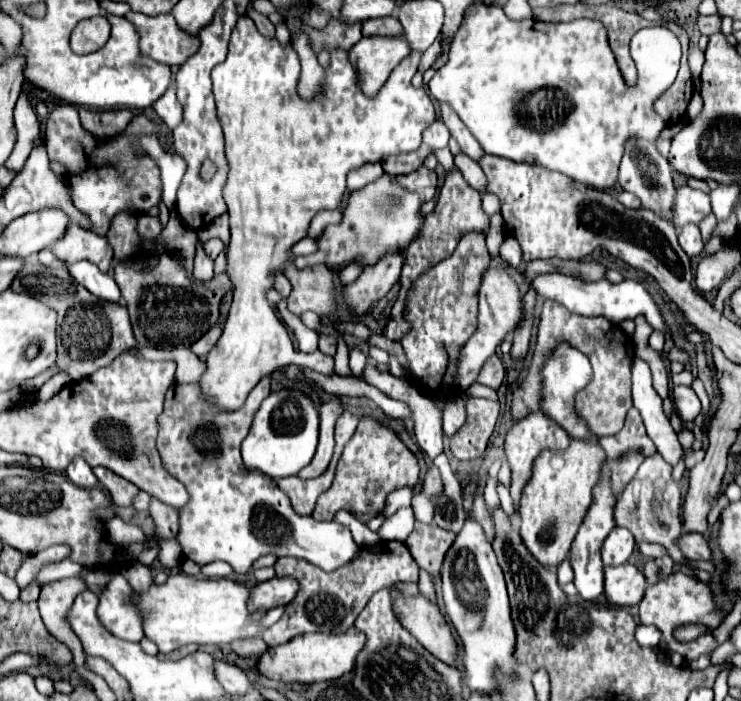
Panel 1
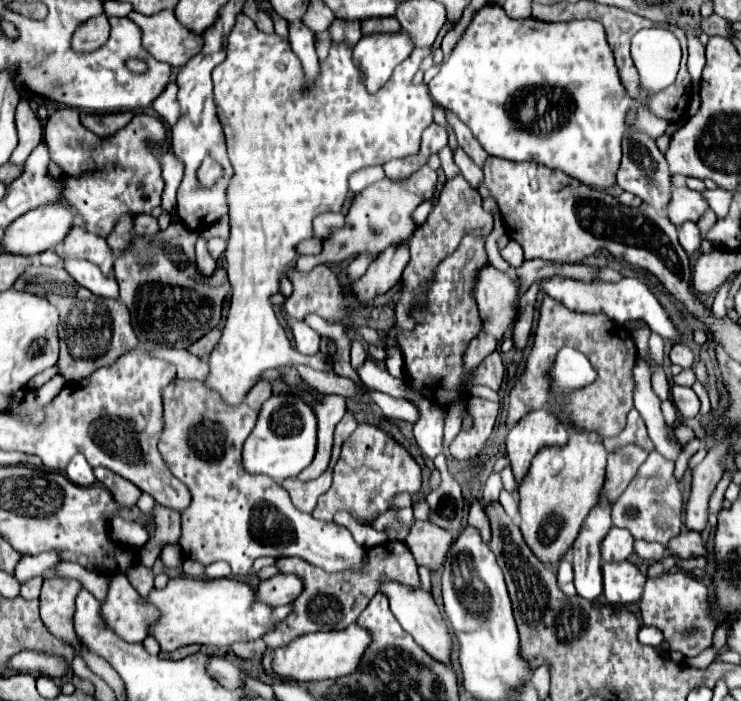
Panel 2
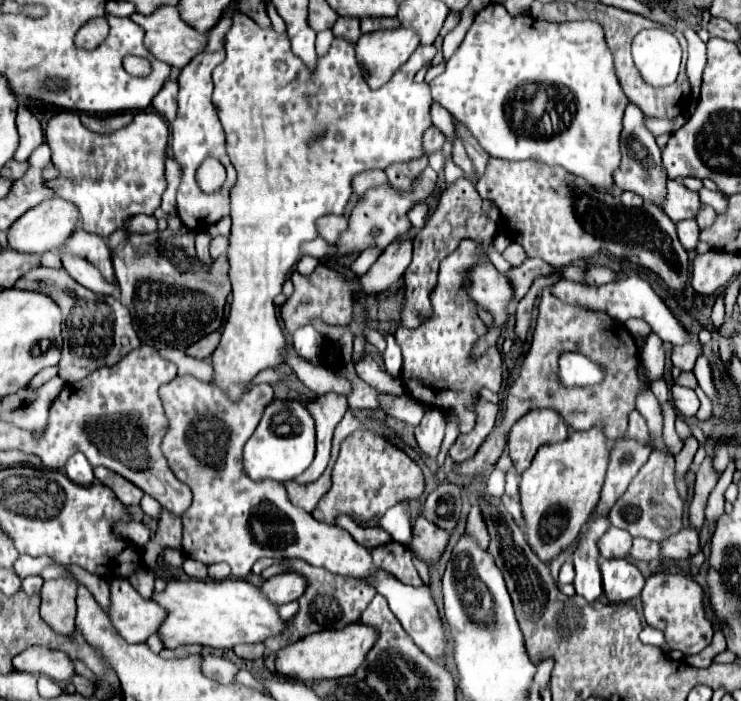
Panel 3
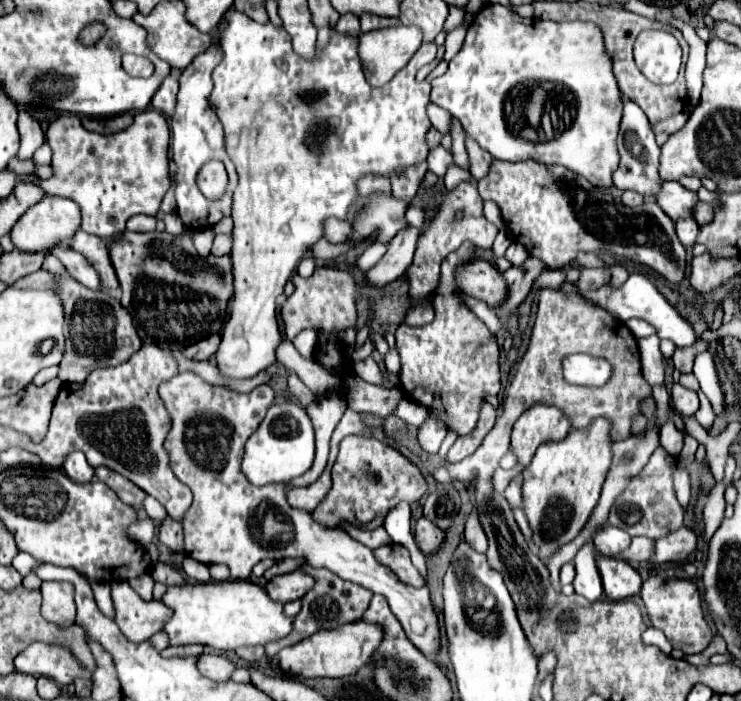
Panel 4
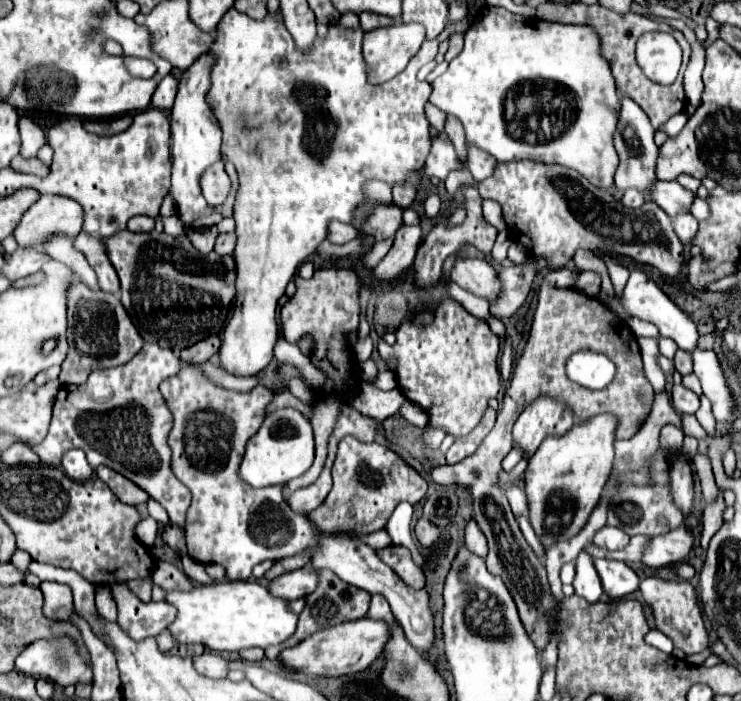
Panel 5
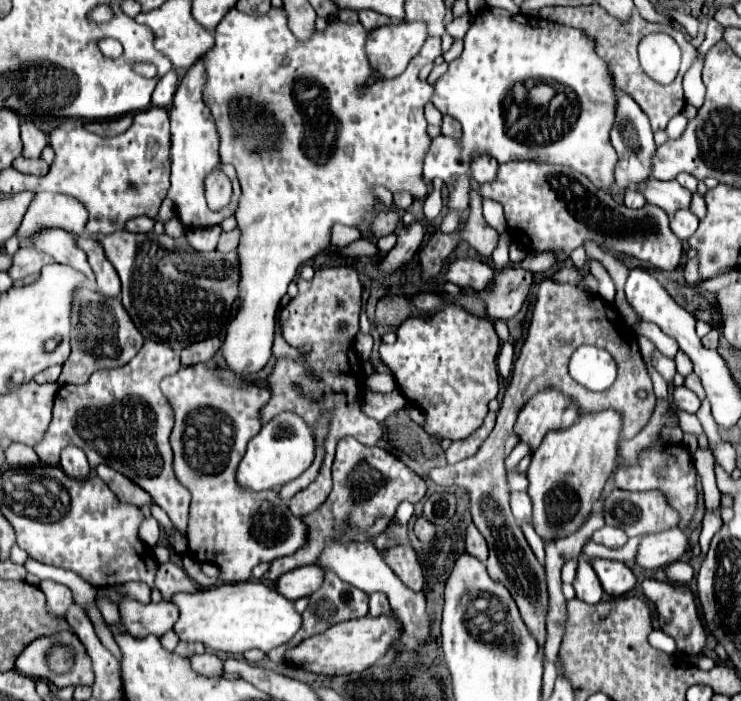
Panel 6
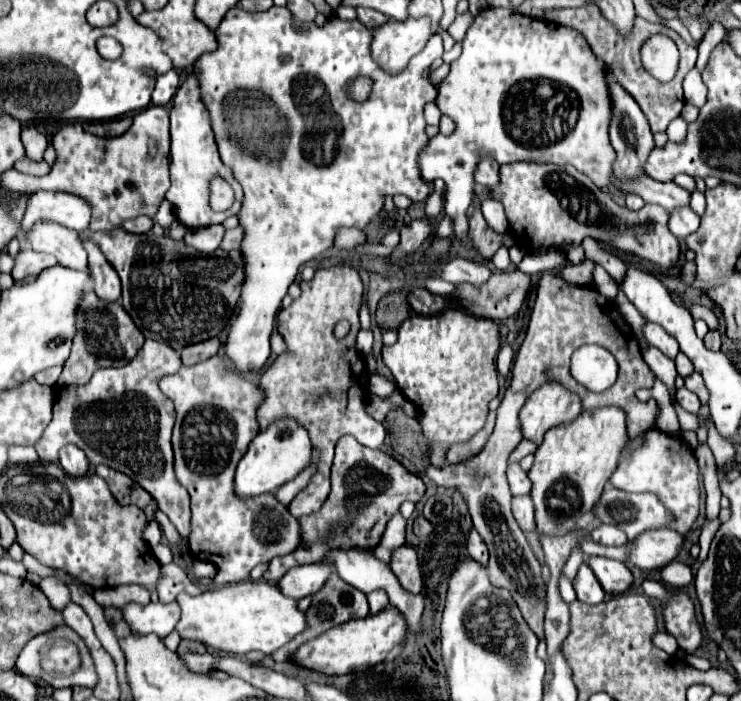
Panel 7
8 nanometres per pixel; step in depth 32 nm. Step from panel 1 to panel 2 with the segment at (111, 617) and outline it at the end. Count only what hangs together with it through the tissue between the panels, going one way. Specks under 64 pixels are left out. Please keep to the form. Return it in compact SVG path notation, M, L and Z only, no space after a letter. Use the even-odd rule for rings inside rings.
M110 580L100 614L106 626L122 640L142 642L148 636L148 624L156 620L158 610L148 608L128 580Z

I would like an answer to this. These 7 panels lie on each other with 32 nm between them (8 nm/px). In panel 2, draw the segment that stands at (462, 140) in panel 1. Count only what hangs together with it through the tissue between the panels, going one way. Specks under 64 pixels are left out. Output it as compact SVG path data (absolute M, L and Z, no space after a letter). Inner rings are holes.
M446 110L446 120L448 120L448 126L454 130L454 134L456 134L456 138L458 138L460 148L462 148L478 166L482 166L484 160L488 158L488 154L486 154L484 148L478 144L478 140L472 136L472 132L468 130L468 126L466 126L456 114L452 114L452 112L448 112L448 110Z

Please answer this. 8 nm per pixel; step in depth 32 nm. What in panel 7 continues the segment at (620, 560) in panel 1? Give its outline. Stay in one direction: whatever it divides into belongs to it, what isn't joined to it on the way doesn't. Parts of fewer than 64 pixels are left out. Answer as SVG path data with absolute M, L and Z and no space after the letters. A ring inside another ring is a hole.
M606 524L600 526L600 528L596 528L590 536L592 536L594 542L606 544L606 546L624 546L624 544L628 542L626 534L624 534L620 528L616 528L616 526L606 526Z

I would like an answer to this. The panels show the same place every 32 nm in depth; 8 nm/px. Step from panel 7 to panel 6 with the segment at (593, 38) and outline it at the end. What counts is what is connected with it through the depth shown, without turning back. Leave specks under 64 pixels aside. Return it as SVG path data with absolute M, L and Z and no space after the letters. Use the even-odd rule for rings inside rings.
M590 4L590 6L544 6L544 8L540 8L538 16L544 18L544 20L548 20L548 22L558 22L558 24L564 24L564 26L580 28L580 30L588 32L590 36L594 36L596 38L596 52L610 66L610 72L614 76L616 88L620 88L624 94L628 94L630 98L636 100L636 104L650 118L650 124L652 124L654 130L664 130L666 124L668 124L668 120L674 114L682 112L682 108L686 106L684 92L682 92L682 76L690 68L690 64L692 64L692 60L696 56L696 50L684 38L684 34L678 32L676 28L672 28L670 24L648 22L638 12L634 12L634 16L632 16L632 20L628 20L628 24L620 24L620 20L612 20L612 16L608 16L608 12L604 12L604 8L600 8L598 4ZM652 32L666 32L666 34L670 34L678 42L678 46L682 48L682 66L680 66L680 72L678 72L676 80L672 84L668 84L668 86L662 86L662 84L650 80L644 74L644 70L640 68L640 62L638 62L638 52L636 52L638 42L640 42L642 36L652 34Z

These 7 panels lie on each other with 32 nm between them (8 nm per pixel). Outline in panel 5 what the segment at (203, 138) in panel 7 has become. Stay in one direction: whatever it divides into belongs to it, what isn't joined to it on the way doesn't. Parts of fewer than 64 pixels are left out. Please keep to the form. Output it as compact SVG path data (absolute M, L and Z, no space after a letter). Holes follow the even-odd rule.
M206 52L200 56L180 78L180 90L176 96L176 104L170 112L170 126L172 126L172 188L170 194L176 200L178 216L188 228L208 228L218 224L222 218L232 216L232 204L234 194L238 188L238 176L232 162L226 162L226 172L230 176L230 194L228 200L220 206L210 206L200 190L200 176L202 172L216 160L222 160L222 132L220 124L212 112L212 108L206 104L206 94L210 88L210 68L212 68L212 54Z

